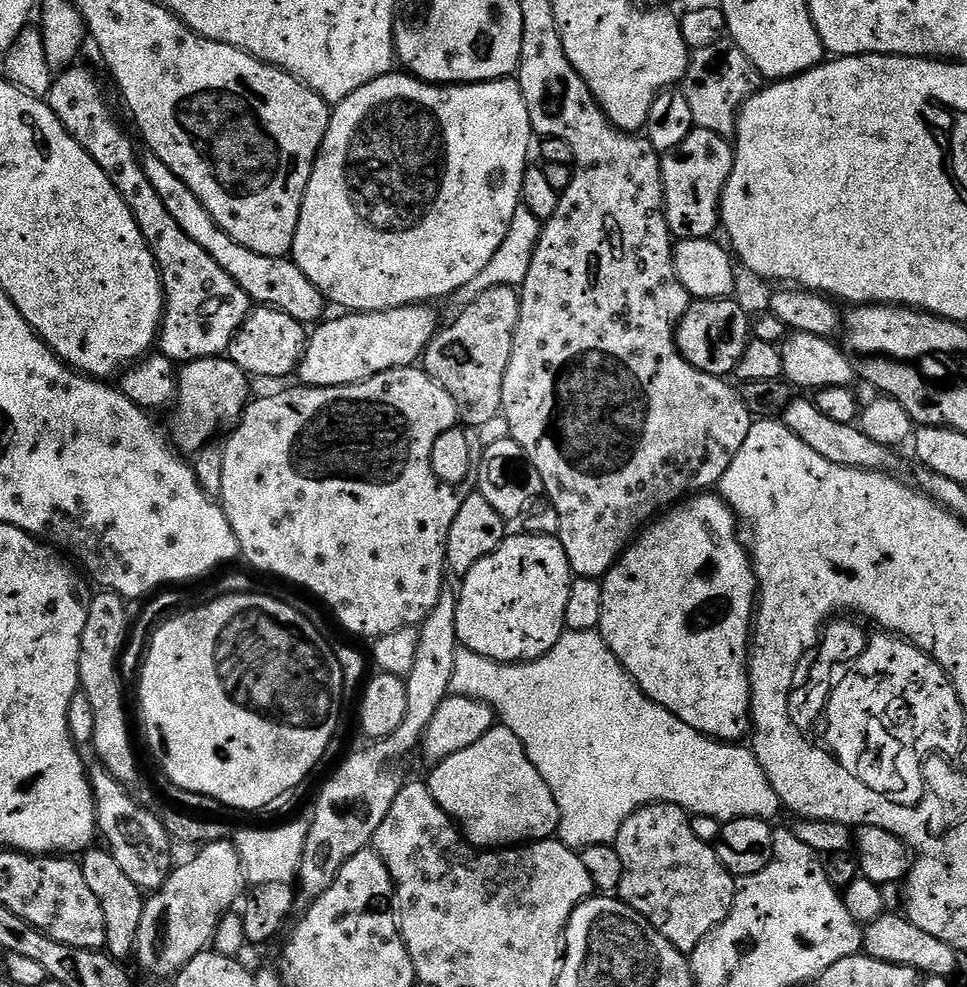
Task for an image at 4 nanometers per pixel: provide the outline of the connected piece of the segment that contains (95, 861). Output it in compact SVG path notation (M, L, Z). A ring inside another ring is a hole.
M93 846L87 849L79 865L86 883L94 893L94 898L98 898L98 906L102 906L102 918L106 918L107 955L124 962L127 961L127 956L129 959L133 955L138 938L138 926L142 926L146 896L138 886L134 886L134 882L130 882L130 878L126 878L122 866L114 862L111 852L99 847Z

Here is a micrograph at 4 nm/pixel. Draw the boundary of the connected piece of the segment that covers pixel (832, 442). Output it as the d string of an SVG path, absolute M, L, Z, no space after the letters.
M795 397L784 411L782 422L791 430L793 436L801 438L806 446L821 454L826 462L834 462L847 468L862 468L866 472L892 470L896 464L897 453L893 449L878 446L878 442L870 442L870 438L866 438L866 434L862 434L862 430L855 423L834 422L827 418L809 397Z

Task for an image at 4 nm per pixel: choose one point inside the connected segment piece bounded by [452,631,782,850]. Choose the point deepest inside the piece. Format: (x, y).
(606, 749)

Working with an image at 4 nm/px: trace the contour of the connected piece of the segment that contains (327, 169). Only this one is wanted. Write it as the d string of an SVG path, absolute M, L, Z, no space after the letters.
M393 70L386 76L377 76L375 80L372 80L366 86L354 90L354 94L350 94L350 98L346 98L341 104L332 108L330 126L326 130L326 138L322 142L319 154L316 155L316 161L310 174L310 182L306 186L306 194L304 195L302 210L298 218L298 230L294 234L294 242L292 243L291 259L295 260L296 265L302 270L302 274L306 274L306 278L310 278L310 282L314 282L314 286L318 286L318 290L324 295L325 301L329 305L337 304L340 310L347 310L349 313L385 312L386 310L394 310L402 306L410 306L411 304L436 302L432 300L443 301L451 292L464 288L466 282L472 281L487 266L490 258L494 258L494 253L498 251L498 246L502 246L502 238L506 238L506 230L510 230L510 218L514 218L514 210L522 207L520 198L522 194L522 178L524 177L524 171L530 167L528 151L531 148L533 151L534 133L530 122L530 110L526 110L526 98L522 98L519 79L487 80L484 84L427 84L425 80L419 80L417 76L407 75L400 70Z

